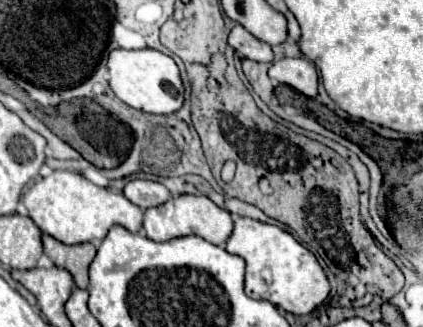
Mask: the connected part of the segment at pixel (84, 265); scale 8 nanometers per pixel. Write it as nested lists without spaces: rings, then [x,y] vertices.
[[[47,233],[41,235],[41,241],[43,241],[43,251],[45,251],[45,255],[47,255],[57,267],[67,269],[67,271],[73,275],[77,287],[85,289],[87,283],[89,283],[87,269],[89,269],[93,257],[95,257],[95,245],[93,245],[93,243],[65,245],[65,243],[59,243],[57,239],[53,239],[53,237],[47,235]]]

